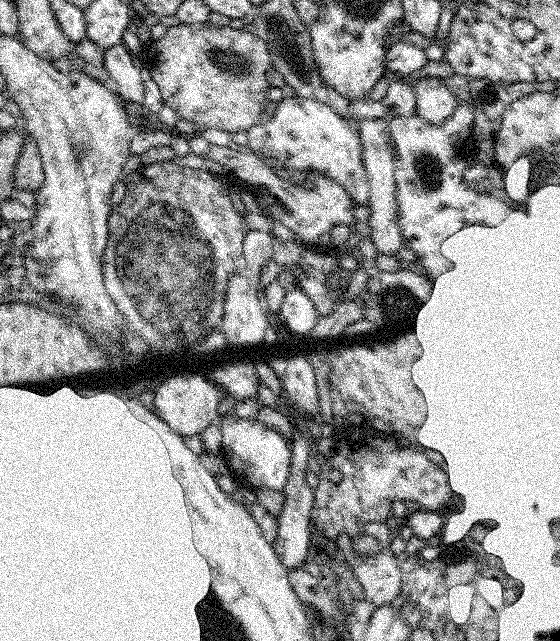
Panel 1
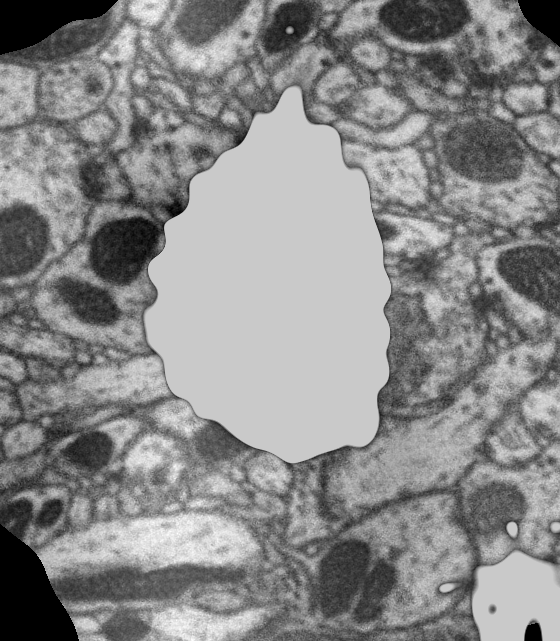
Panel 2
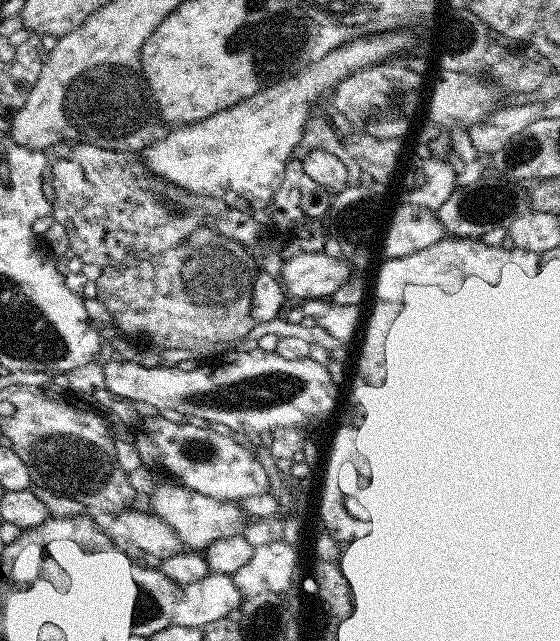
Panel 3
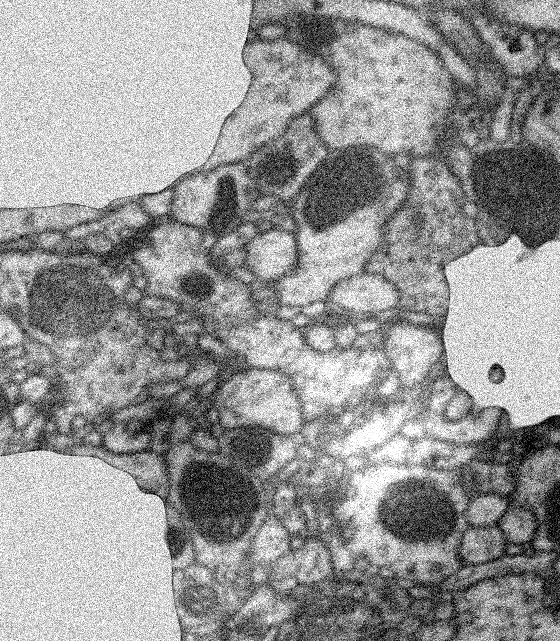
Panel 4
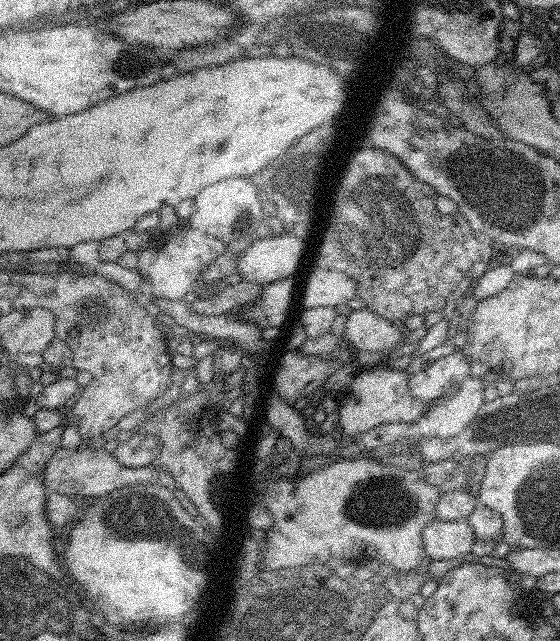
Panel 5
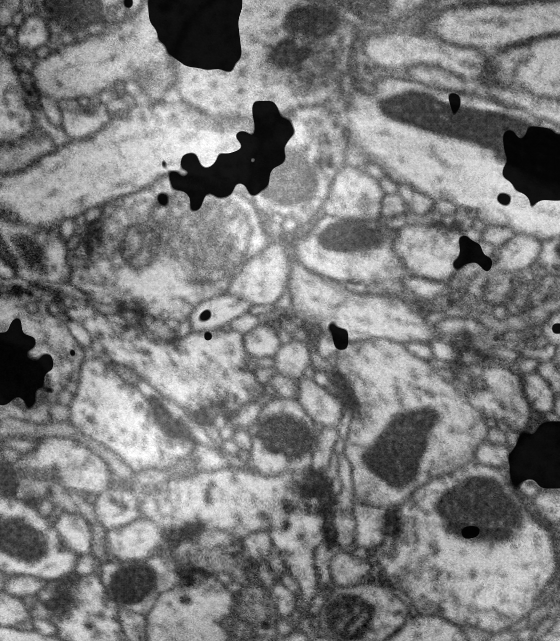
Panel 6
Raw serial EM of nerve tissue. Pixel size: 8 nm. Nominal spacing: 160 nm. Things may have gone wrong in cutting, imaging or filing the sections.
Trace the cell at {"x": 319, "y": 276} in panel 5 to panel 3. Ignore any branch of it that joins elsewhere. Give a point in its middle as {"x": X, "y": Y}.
{"x": 313, "y": 274}

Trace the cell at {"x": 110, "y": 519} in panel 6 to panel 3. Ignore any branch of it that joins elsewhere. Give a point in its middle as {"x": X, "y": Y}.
{"x": 228, "y": 554}

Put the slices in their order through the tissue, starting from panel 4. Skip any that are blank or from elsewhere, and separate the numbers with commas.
4, 5, 1, 6, 2, 3

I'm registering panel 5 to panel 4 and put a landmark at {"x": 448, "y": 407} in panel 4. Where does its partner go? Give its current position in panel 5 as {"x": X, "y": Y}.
{"x": 431, "y": 402}

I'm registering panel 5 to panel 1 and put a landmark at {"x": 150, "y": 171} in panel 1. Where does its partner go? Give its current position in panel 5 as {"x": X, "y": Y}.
{"x": 457, "y": 246}

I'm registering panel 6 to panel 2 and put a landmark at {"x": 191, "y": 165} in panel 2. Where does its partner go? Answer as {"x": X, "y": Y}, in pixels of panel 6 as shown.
{"x": 293, "y": 499}

